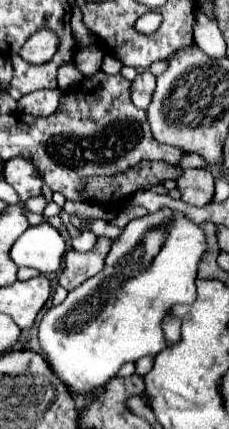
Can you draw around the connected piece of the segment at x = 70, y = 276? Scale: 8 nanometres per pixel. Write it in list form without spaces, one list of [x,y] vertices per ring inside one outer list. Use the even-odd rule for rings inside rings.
[[[99,236],[97,244],[93,250],[79,254],[77,250],[69,250],[63,258],[61,274],[59,274],[59,284],[67,290],[73,290],[87,278],[95,276],[103,268],[103,260],[111,248],[113,240],[107,236]]]

